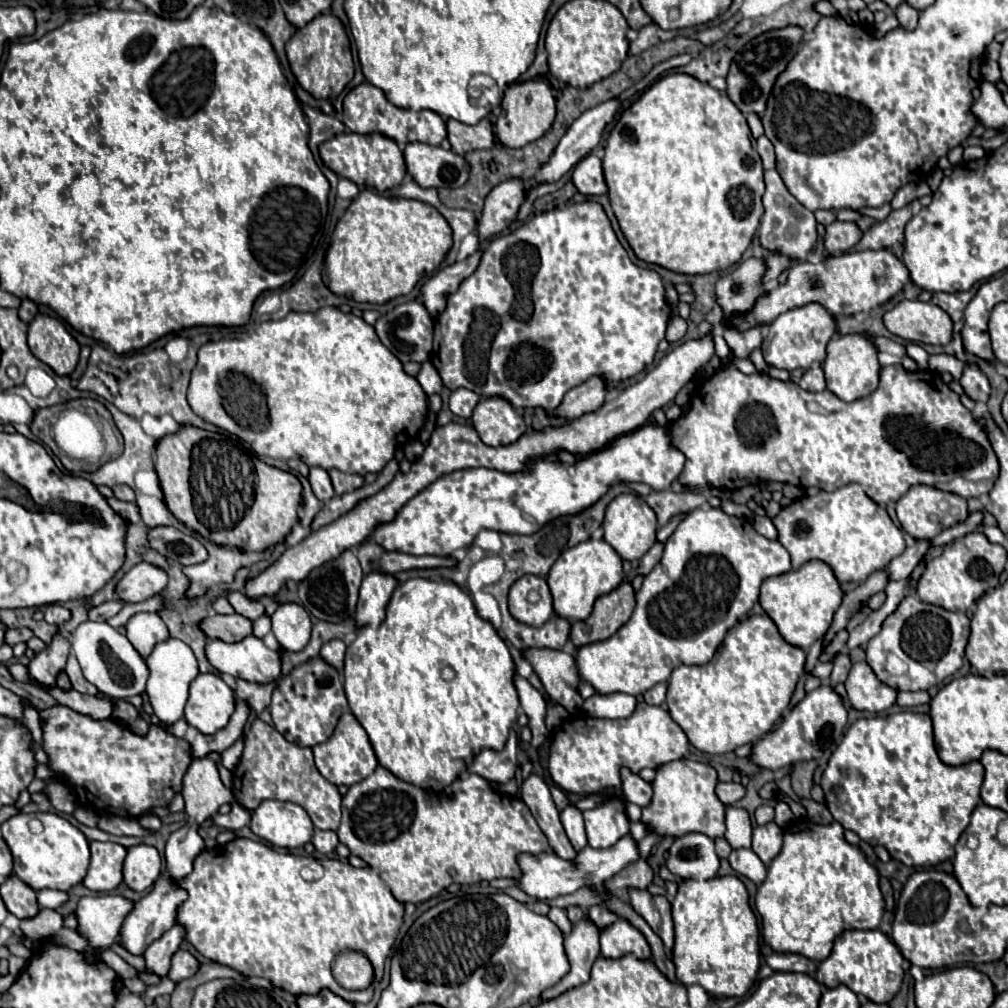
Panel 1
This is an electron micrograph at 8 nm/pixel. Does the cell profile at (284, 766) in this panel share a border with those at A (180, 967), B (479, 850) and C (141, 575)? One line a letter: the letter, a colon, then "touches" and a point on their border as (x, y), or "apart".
A: apart
B: touches (342, 813)
C: apart

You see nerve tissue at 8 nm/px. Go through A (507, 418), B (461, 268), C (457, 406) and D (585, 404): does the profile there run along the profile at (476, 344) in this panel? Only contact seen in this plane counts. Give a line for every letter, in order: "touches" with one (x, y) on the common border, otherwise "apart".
A: touches (504, 399)
B: touches (460, 283)
C: touches (468, 389)
D: touches (578, 385)

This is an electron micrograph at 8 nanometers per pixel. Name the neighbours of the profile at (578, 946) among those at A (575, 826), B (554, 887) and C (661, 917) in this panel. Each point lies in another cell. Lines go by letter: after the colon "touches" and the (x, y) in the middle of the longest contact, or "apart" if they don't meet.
A: apart
B: apart
C: apart

